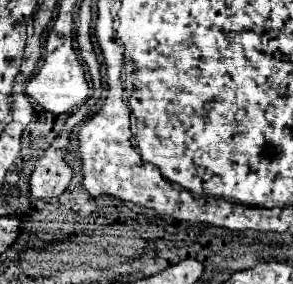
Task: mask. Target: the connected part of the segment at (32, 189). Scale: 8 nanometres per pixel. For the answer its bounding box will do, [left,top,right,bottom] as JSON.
[29,153,73,199]

